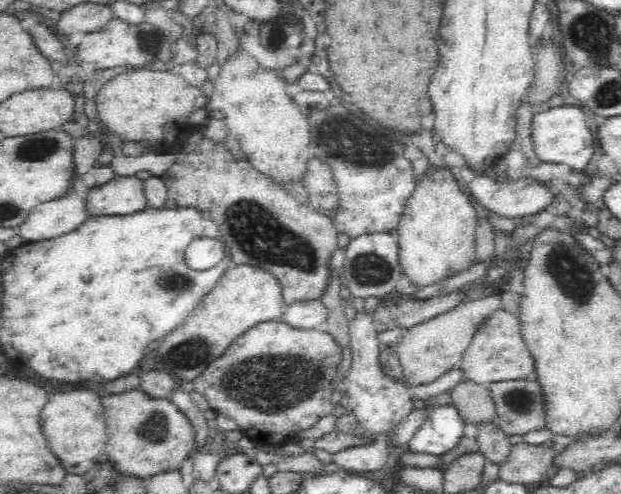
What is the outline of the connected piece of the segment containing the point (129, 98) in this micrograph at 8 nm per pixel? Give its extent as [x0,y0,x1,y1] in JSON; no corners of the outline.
[97,68,208,154]

